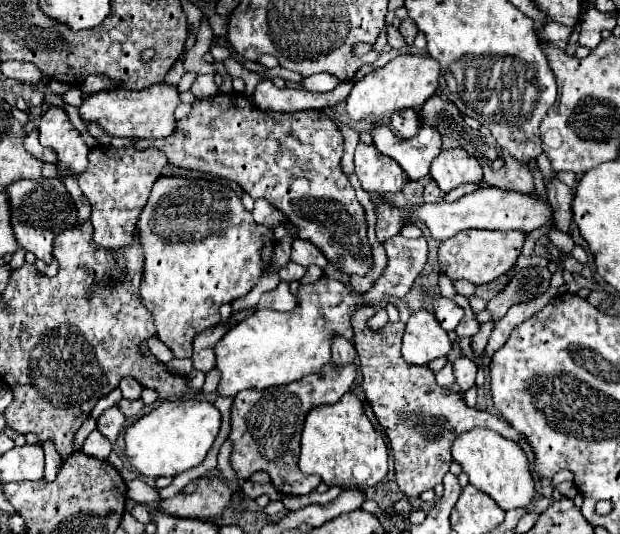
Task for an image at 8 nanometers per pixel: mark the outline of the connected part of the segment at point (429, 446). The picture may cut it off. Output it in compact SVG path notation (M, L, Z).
M361 305L353 317L355 331L355 351L359 359L359 367L363 373L363 391L365 397L389 437L393 455L395 455L395 479L399 489L407 497L419 497L423 491L433 489L443 481L443 475L449 471L453 461L451 445L453 441L475 427L487 427L495 433L511 439L527 443L527 437L513 429L507 421L491 415L487 411L471 409L453 389L439 387L435 381L435 373L427 365L411 365L401 355L401 337L405 331L405 323L387 323L385 327L373 331L369 319L377 313L373 305Z

